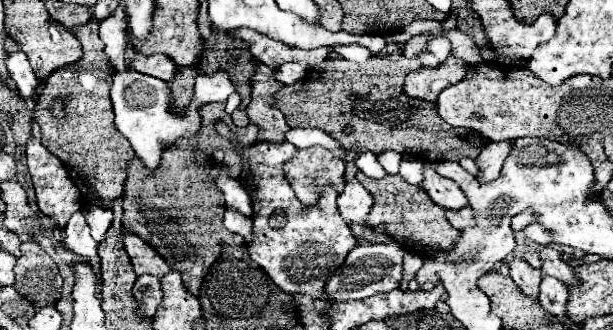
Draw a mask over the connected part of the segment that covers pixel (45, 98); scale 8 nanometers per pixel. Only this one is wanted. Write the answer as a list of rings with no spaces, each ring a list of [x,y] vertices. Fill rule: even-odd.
[[[91,19],[87,25],[75,27],[75,37],[83,45],[83,57],[75,65],[67,65],[59,71],[55,71],[43,85],[43,93],[33,109],[33,121],[41,127],[41,141],[55,153],[67,171],[71,173],[71,179],[79,185],[81,189],[81,203],[91,207],[101,207],[101,209],[111,209],[111,203],[121,197],[123,193],[123,181],[125,181],[125,167],[127,163],[135,157],[135,151],[131,149],[129,141],[115,129],[113,125],[113,109],[111,109],[111,99],[109,99],[109,89],[111,89],[111,77],[113,77],[113,65],[105,53],[105,45],[97,35],[99,23]],[[55,99],[61,99],[65,103],[65,119],[59,119],[51,113],[51,103]]]

